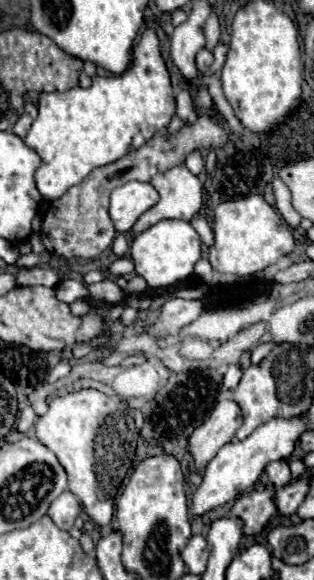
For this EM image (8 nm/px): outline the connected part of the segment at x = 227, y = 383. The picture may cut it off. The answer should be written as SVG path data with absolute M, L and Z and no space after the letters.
M236 363L234 365L228 365L228 371L224 375L222 385L224 385L224 389L234 389L240 383L240 379L242 379L242 367L236 365Z

